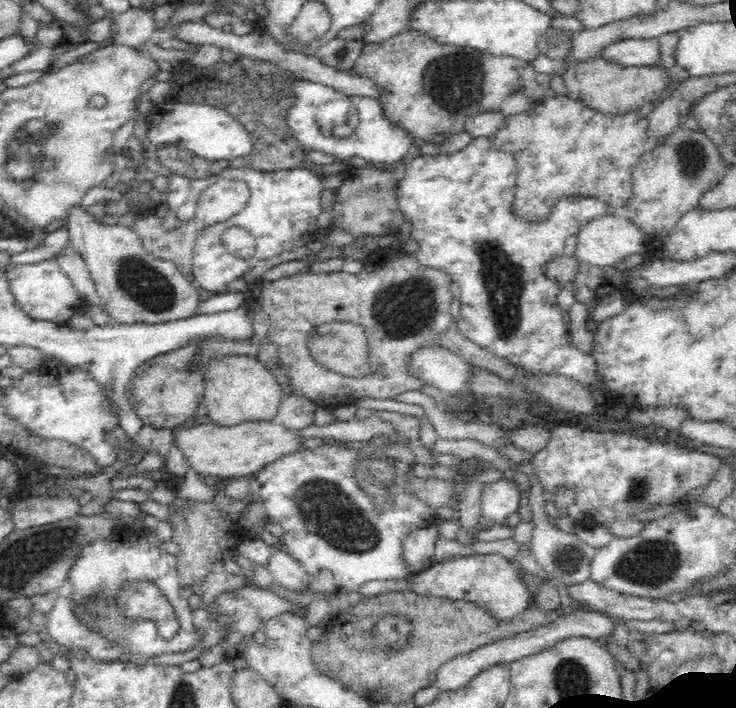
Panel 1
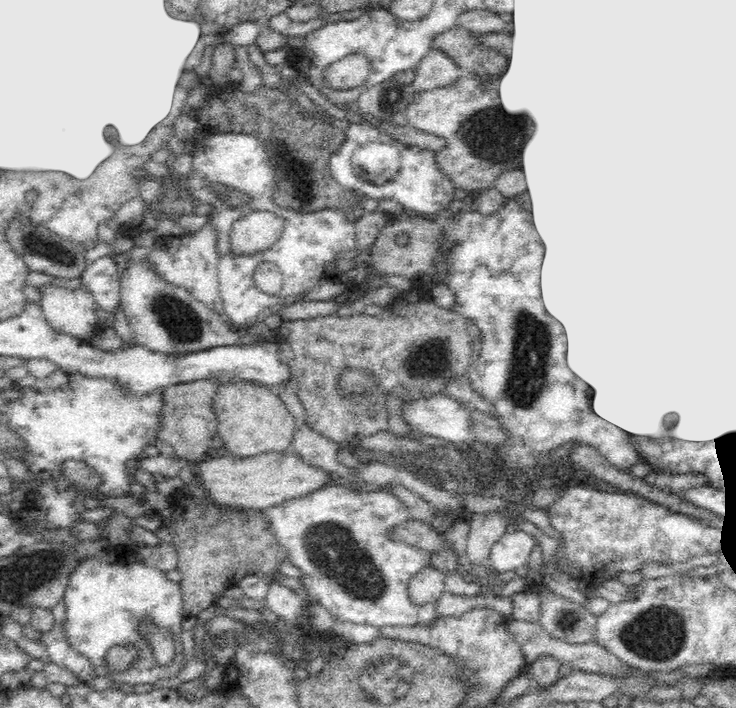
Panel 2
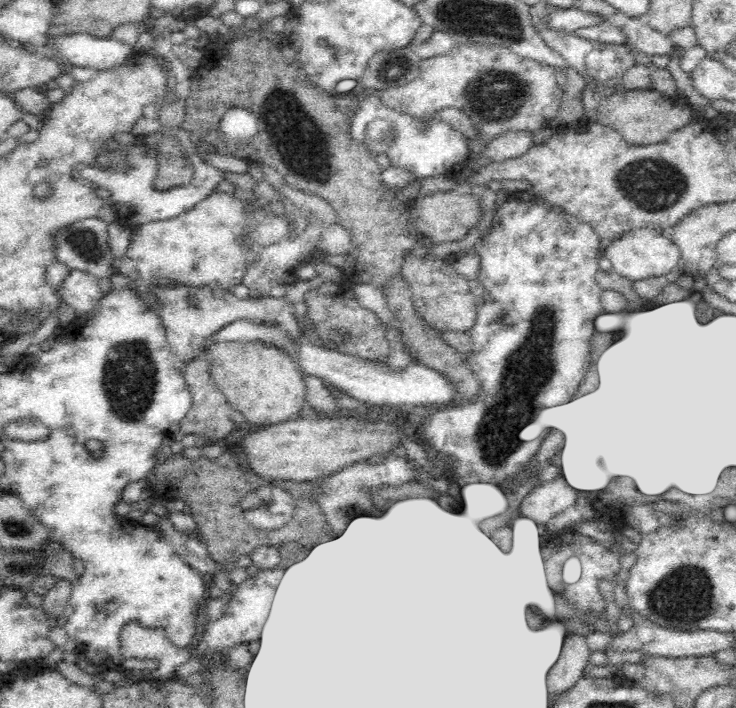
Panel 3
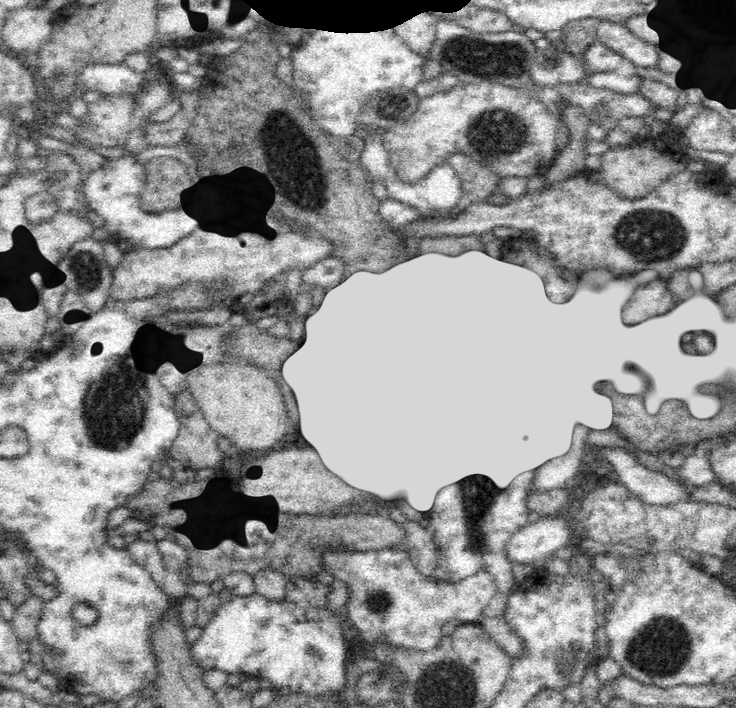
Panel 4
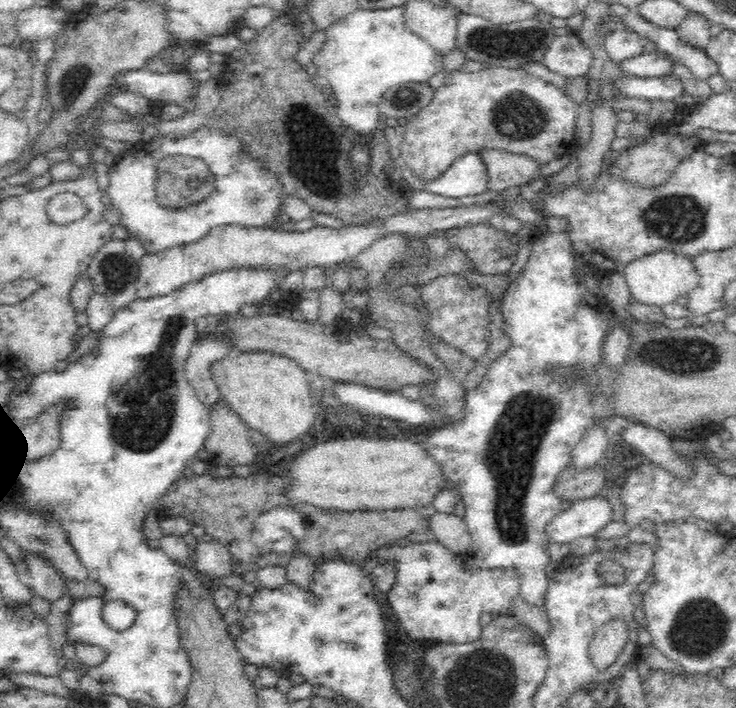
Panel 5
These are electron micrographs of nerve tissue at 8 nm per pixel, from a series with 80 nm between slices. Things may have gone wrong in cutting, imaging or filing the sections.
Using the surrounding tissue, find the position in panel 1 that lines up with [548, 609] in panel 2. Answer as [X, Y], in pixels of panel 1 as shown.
[547, 547]

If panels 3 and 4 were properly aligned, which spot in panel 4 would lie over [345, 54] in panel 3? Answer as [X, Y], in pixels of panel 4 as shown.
[348, 90]

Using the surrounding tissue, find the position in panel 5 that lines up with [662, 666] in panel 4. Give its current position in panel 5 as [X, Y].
[699, 649]

